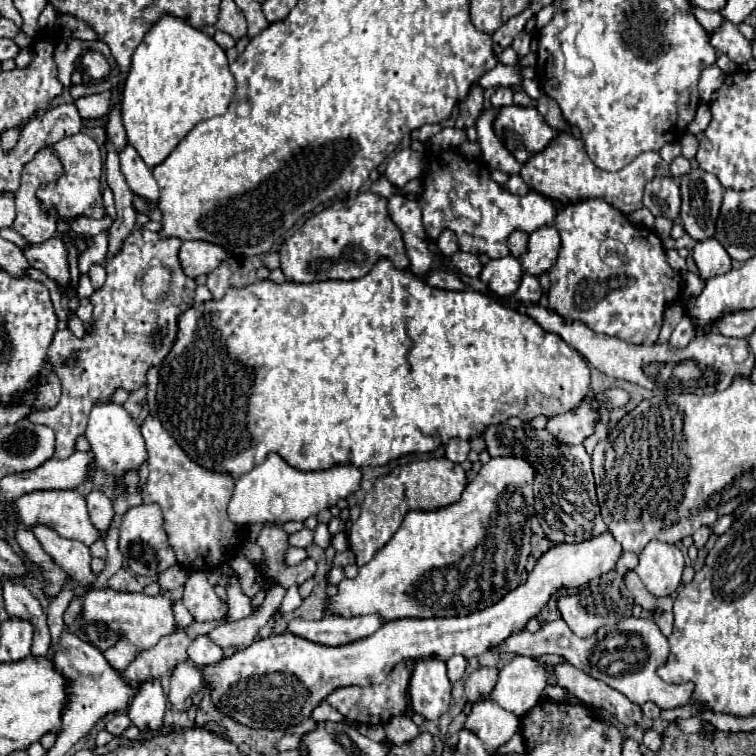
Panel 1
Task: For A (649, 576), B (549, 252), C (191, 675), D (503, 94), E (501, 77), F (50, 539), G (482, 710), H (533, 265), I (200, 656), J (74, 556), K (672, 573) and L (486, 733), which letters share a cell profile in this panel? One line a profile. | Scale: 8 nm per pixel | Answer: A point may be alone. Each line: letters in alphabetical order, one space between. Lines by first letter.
A K
B H
C
D
E
F J
G L
I

